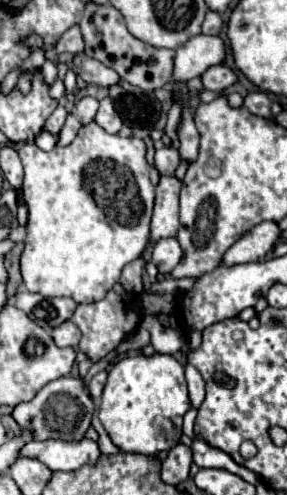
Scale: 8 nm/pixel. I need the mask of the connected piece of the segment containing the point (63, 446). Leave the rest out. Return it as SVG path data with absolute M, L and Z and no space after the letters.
M84 438L80 442L64 440L46 440L46 442L26 442L20 450L20 456L42 460L50 470L72 472L80 466L94 466L100 458L100 448L94 440Z

